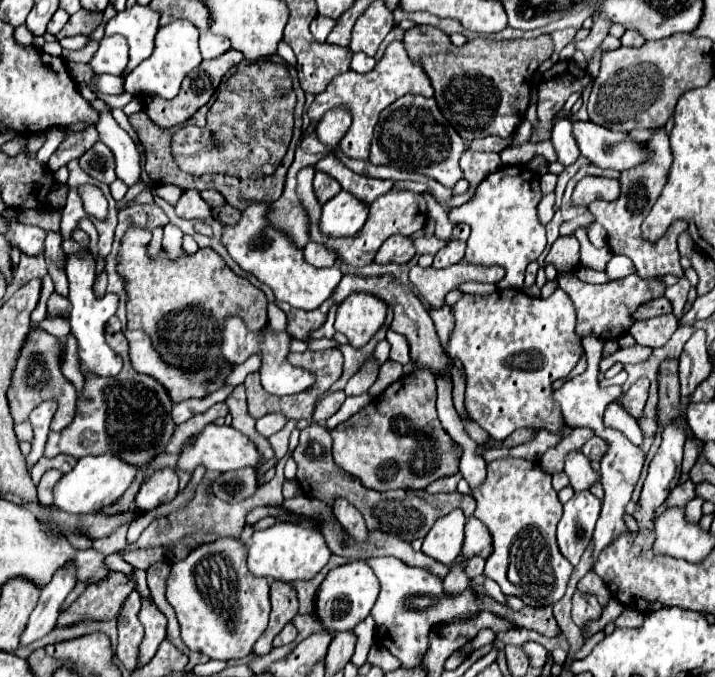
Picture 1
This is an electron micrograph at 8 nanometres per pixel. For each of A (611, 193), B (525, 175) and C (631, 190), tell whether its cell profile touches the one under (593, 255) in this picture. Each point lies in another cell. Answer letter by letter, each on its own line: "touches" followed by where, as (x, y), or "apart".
A: apart
B: apart
C: touches (610, 250)

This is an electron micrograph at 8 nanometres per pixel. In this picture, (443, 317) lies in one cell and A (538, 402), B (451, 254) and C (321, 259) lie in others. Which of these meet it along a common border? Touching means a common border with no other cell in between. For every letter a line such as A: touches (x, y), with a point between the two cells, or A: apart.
A: touches (453, 327)
B: apart
C: apart

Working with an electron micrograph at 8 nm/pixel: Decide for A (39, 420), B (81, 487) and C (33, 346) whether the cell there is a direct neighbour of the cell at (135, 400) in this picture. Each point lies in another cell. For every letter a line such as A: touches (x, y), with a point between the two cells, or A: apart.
A: touches (45, 443)
B: touches (112, 455)
C: touches (70, 422)

